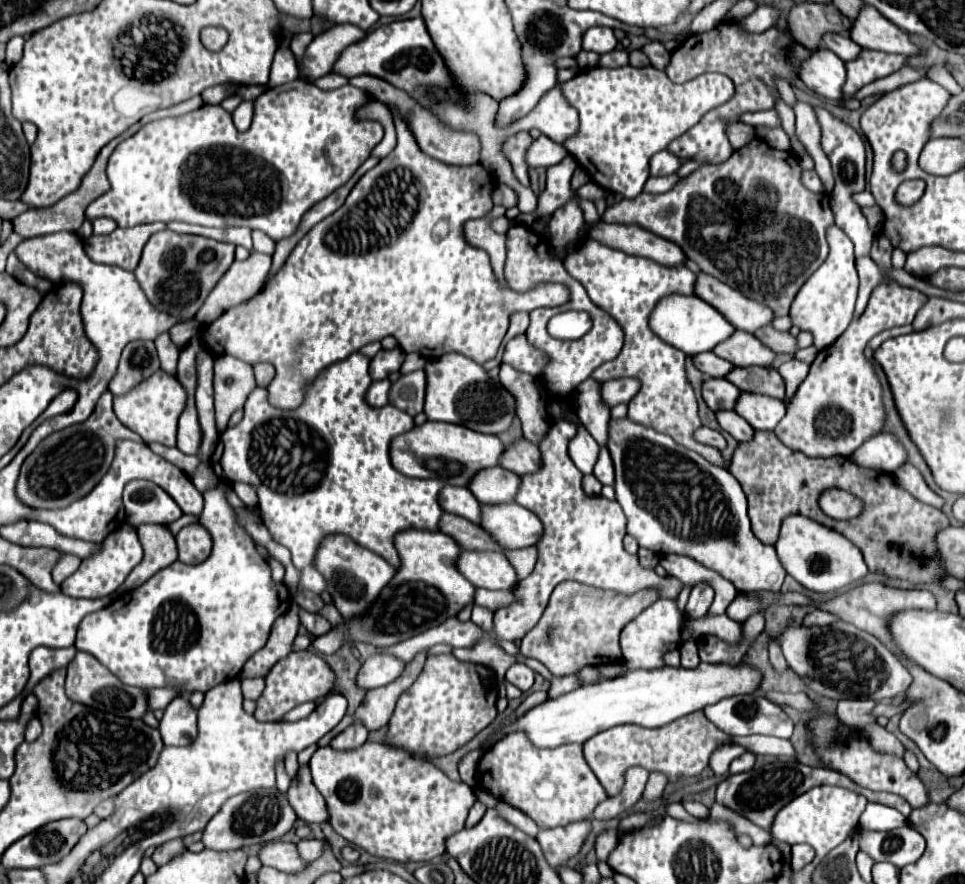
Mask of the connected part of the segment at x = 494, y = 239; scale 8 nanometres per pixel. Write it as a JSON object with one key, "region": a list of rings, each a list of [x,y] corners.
{"region":[[[495,206],[487,218],[479,218],[479,220],[470,220],[465,224],[465,236],[467,242],[473,246],[483,248],[489,256],[491,256],[491,264],[497,276],[497,282],[507,286],[505,278],[503,278],[503,266],[505,266],[505,234],[497,234],[491,228],[491,220],[499,218],[505,214],[503,206]]]}

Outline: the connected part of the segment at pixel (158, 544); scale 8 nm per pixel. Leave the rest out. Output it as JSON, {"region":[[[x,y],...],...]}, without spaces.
{"region":[[[145,524],[145,526],[137,528],[137,534],[139,534],[139,542],[141,542],[145,554],[143,554],[143,560],[139,562],[139,566],[135,566],[135,570],[131,570],[131,574],[127,576],[127,582],[123,582],[123,588],[119,588],[119,592],[127,592],[127,590],[141,586],[155,572],[163,570],[165,566],[169,566],[177,560],[175,538],[165,526]]]}

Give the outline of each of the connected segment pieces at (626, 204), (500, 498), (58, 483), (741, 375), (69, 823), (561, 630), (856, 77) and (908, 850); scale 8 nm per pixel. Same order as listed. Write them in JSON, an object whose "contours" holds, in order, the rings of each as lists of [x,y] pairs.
{"contours":[[[[753,138],[749,144],[745,144],[743,148],[735,150],[733,156],[723,162],[723,164],[717,164],[717,166],[699,166],[695,172],[691,172],[689,176],[681,178],[677,184],[675,184],[675,190],[669,190],[665,194],[639,194],[639,198],[623,198],[621,202],[609,206],[603,216],[601,216],[603,222],[617,222],[617,224],[639,224],[641,228],[647,228],[651,230],[653,234],[665,238],[665,240],[671,240],[675,242],[687,258],[695,260],[699,264],[699,268],[711,276],[715,276],[717,280],[729,284],[731,288],[739,290],[741,294],[745,294],[747,298],[751,300],[757,300],[757,302],[763,302],[765,306],[771,306],[775,318],[779,316],[787,316],[789,314],[789,308],[791,308],[791,302],[795,298],[795,294],[799,292],[801,284],[823,264],[823,260],[827,258],[829,254],[829,246],[827,246],[827,240],[825,240],[825,228],[833,224],[833,212],[831,212],[831,206],[829,206],[829,196],[827,194],[815,194],[811,190],[807,190],[803,184],[801,184],[801,166],[797,164],[797,156],[793,152],[783,152],[783,150],[775,150],[771,146],[767,146],[761,138]]],[[[491,466],[491,470],[475,474],[475,482],[471,482],[469,490],[481,504],[513,502],[519,490],[519,476],[515,472],[503,470],[501,466]]],[[[105,392],[99,398],[89,420],[53,432],[25,458],[17,480],[17,498],[25,506],[45,510],[65,508],[75,500],[81,500],[109,470],[115,454],[115,440],[125,438],[141,442],[141,438],[133,430],[117,420],[113,412],[113,394]]],[[[737,366],[731,370],[731,374],[727,374],[727,380],[733,382],[743,392],[767,394],[779,400],[785,398],[785,382],[775,368],[763,368],[763,366],[739,368]]],[[[67,818],[51,822],[15,842],[7,848],[1,864],[3,868],[39,868],[43,864],[59,862],[71,852],[81,834],[87,832],[87,826],[79,818]]],[[[561,582],[549,600],[543,618],[521,640],[523,656],[543,662],[551,674],[573,674],[583,666],[603,666],[621,660],[619,632],[641,614],[643,608],[659,600],[655,590],[639,590],[631,596],[615,594],[615,590],[599,590],[579,582]]],[[[863,48],[863,54],[855,62],[845,62],[847,66],[847,82],[843,84],[843,94],[853,96],[865,84],[871,84],[883,76],[889,76],[901,70],[909,58],[903,54],[881,54]]],[[[903,826],[891,832],[863,830],[859,848],[875,862],[891,862],[897,868],[903,868],[921,858],[925,850],[925,838],[911,826]]]]}

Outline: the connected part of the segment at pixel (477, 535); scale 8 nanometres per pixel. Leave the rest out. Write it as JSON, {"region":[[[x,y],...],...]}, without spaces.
{"region":[[[443,514],[443,522],[439,522],[439,532],[455,538],[461,550],[463,548],[465,550],[501,550],[497,542],[483,528],[455,514]]]}

